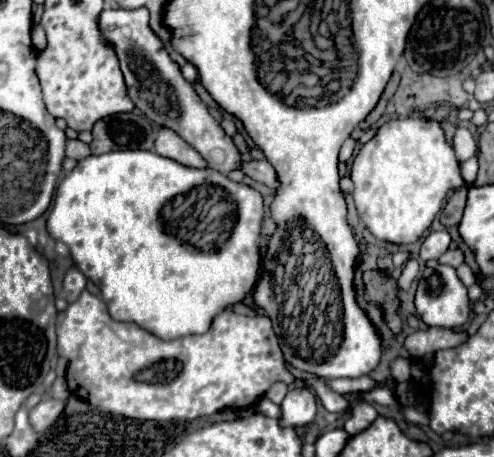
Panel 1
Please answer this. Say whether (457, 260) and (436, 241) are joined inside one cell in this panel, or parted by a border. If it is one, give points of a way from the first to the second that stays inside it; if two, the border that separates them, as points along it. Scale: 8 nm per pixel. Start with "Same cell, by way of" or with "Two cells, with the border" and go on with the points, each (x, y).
Two cells, with the border (438, 260), (451, 246), (453, 246)

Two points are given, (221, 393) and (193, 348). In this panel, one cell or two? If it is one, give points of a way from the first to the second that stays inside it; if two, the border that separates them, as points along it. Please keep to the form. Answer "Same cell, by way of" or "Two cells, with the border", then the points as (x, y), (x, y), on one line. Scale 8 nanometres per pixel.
Same cell, by way of (222, 377), (193, 376)

